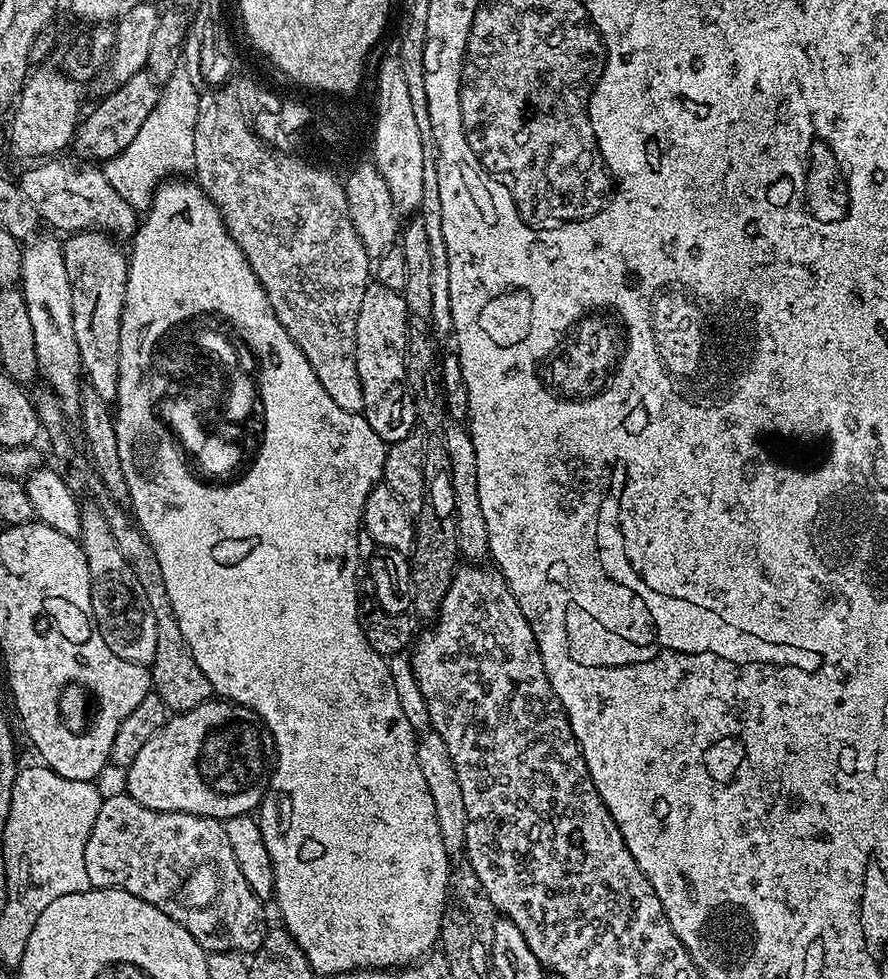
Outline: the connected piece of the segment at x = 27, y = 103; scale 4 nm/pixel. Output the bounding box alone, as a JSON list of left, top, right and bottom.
[10,64,80,160]

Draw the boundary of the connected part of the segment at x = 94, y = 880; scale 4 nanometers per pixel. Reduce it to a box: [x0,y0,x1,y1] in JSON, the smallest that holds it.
[86,794,265,953]

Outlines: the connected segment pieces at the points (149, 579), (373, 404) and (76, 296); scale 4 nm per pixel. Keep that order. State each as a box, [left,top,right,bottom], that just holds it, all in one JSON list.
[[107,506,214,713],[356,282,417,445],[62,230,128,402]]

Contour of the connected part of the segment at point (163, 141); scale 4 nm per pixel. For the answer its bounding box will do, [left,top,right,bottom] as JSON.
[102,59,200,210]

